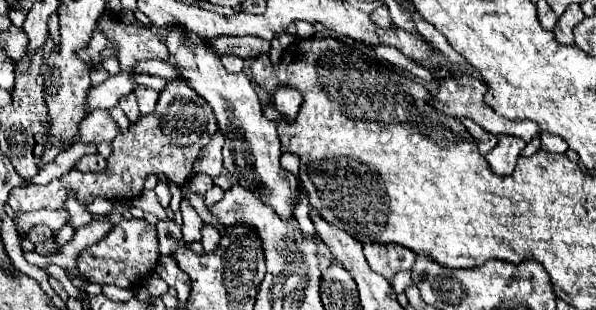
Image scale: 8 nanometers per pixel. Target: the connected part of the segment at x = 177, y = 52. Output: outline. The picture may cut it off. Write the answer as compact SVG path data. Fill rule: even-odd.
M171 32L165 38L165 44L169 48L169 60L141 60L137 62L129 72L119 72L117 76L107 78L103 84L89 88L87 94L87 110L111 110L121 96L127 96L133 92L133 80L139 74L151 74L159 76L165 80L173 80L181 76L183 80L189 82L189 86L207 100L207 104L213 108L215 118L225 134L225 146L223 146L223 164L225 170L237 178L237 182L243 188L249 188L263 204L271 206L283 222L293 220L293 210L297 206L297 196L299 196L299 180L293 176L289 170L281 168L279 156L281 156L281 144L277 136L275 124L271 124L263 116L263 106L261 100L247 78L247 74L229 74L221 58L217 54L211 54L207 50L203 38L189 34L189 32Z

